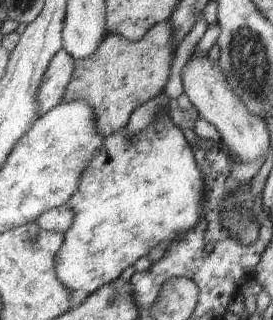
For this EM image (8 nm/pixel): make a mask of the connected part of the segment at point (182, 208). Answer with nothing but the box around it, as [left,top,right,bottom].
[55,114,203,294]

